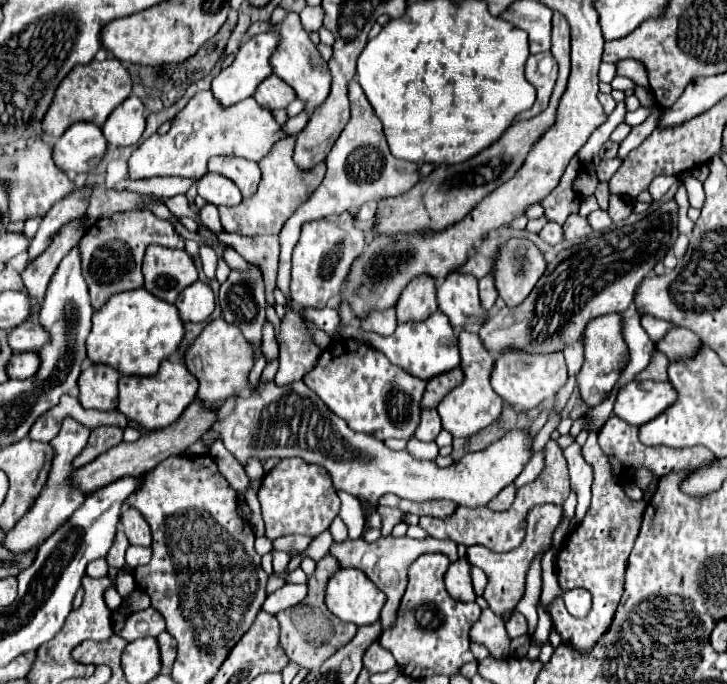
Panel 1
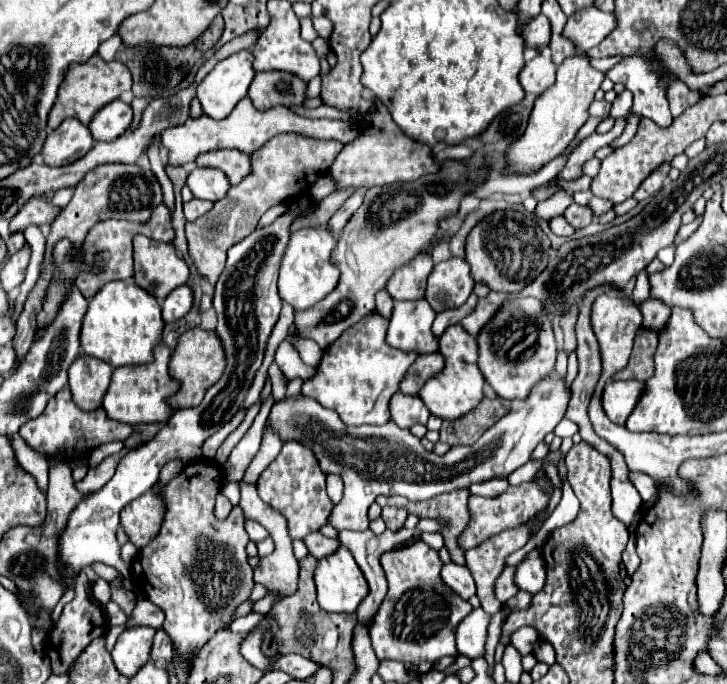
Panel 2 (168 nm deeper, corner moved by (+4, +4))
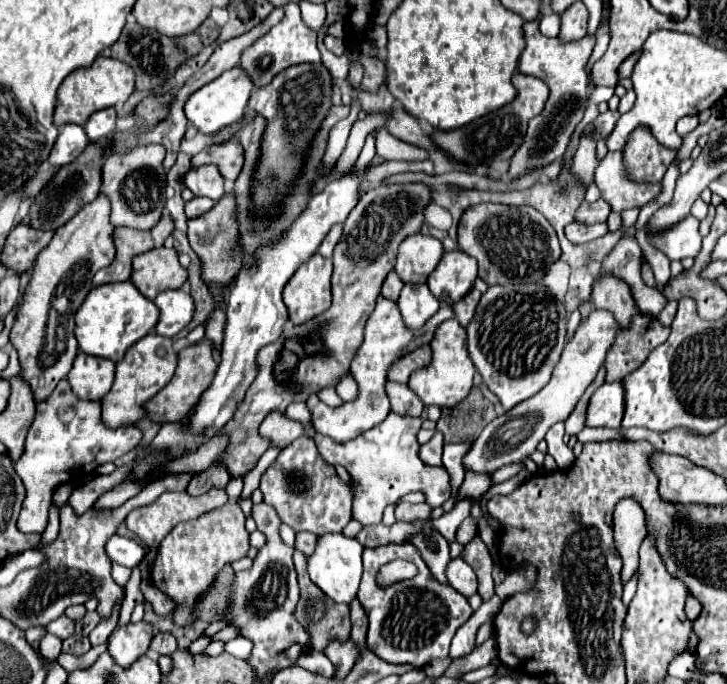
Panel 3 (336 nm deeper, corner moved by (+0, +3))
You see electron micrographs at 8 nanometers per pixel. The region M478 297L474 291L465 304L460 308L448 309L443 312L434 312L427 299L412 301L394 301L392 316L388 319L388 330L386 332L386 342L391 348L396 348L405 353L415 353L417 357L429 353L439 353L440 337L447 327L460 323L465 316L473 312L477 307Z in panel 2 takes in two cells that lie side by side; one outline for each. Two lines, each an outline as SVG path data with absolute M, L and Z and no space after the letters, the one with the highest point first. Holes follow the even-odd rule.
M471 291L471 295L465 304L462 304L460 308L448 309L437 314L437 318L433 321L432 330L434 337L441 337L447 327L460 323L465 316L469 316L469 313L473 312L477 307L478 297L474 291Z
M427 299L412 301L394 301L392 316L388 319L386 342L391 348L405 353L415 353L417 357L429 353L439 353L440 337L434 337L432 324L437 318Z

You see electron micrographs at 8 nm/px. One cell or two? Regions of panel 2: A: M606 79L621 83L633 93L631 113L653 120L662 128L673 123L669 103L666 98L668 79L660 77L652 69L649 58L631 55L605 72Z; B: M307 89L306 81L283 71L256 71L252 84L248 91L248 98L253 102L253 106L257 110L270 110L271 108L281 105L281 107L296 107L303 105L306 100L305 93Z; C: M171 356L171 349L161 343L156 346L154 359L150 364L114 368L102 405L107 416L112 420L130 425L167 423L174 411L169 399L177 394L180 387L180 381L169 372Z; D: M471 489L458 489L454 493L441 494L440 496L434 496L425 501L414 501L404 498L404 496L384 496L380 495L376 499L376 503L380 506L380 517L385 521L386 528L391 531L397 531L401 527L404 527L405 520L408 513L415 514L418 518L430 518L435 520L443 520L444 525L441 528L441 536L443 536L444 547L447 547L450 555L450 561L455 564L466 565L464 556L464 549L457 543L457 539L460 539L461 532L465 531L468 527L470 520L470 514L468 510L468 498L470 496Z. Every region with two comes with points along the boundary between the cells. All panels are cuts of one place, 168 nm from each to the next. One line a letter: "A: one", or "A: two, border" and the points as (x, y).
A: one
B: one
C: one
D: two, border (381, 508), (385, 505), (395, 505), (404, 508), (408, 512)

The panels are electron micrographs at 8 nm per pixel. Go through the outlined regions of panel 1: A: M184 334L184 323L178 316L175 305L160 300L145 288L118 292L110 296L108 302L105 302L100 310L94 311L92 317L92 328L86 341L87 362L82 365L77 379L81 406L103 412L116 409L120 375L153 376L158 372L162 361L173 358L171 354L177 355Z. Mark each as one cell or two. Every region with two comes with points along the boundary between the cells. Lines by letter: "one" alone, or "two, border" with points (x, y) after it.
A: two, border (87, 362), (106, 363), (120, 374)

